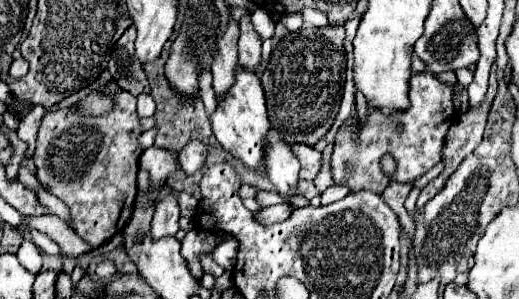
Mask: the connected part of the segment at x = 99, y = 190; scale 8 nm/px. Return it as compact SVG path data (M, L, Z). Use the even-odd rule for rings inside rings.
M119 90L115 94L115 110L99 118L79 116L67 108L49 110L41 118L37 132L33 154L37 178L69 206L73 216L73 230L93 250L119 234L129 220L127 216L133 212L139 156L143 152L137 142L141 126L135 112L135 102L137 100L133 94ZM93 132L97 132L101 142L99 146L93 146Z

